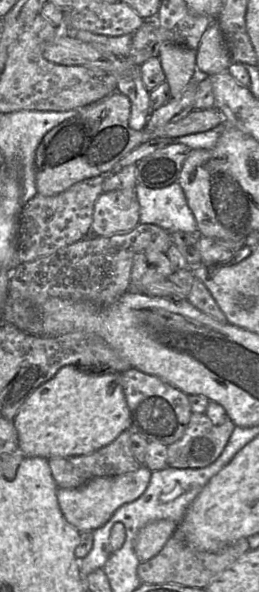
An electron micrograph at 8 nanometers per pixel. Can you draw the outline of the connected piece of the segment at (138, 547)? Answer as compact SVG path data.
M158 520L145 525L137 534L134 550L140 562L155 557L178 529L179 523Z

